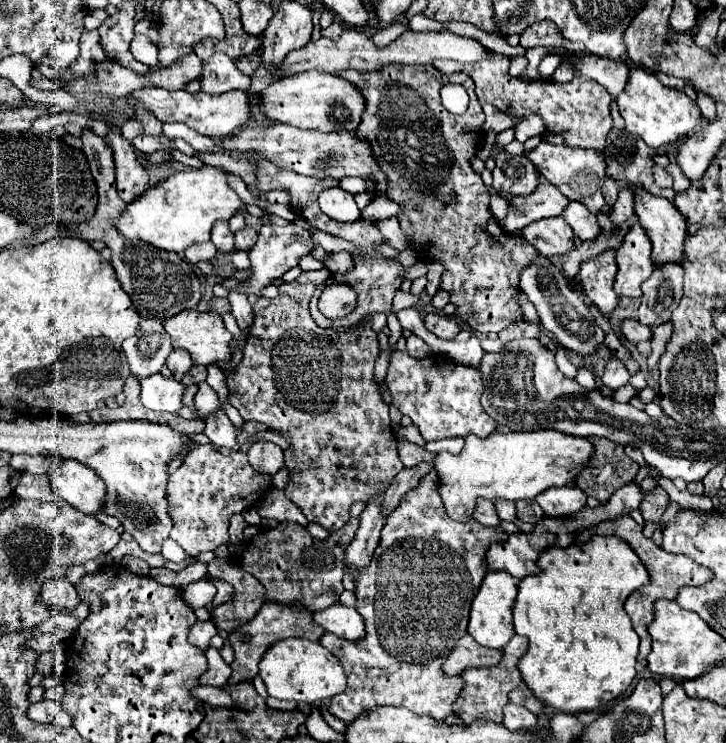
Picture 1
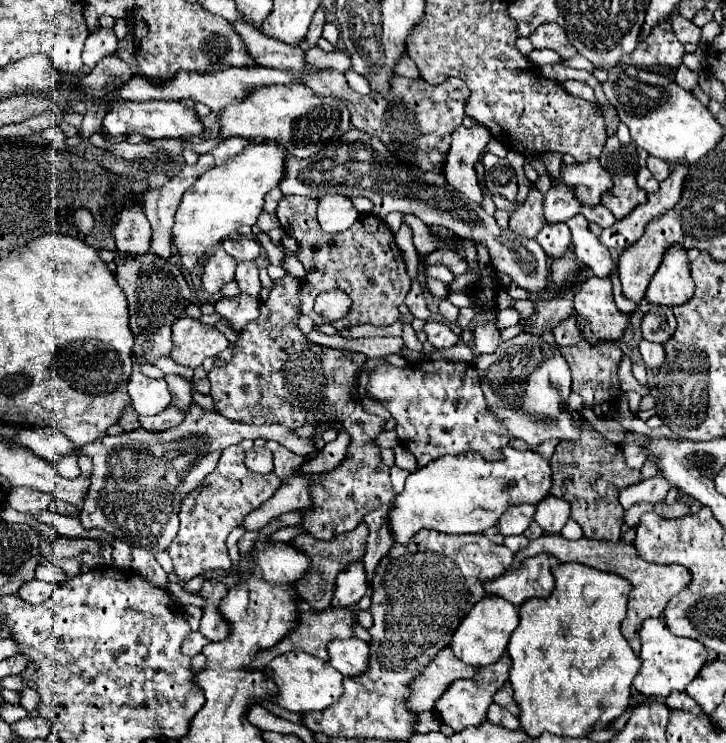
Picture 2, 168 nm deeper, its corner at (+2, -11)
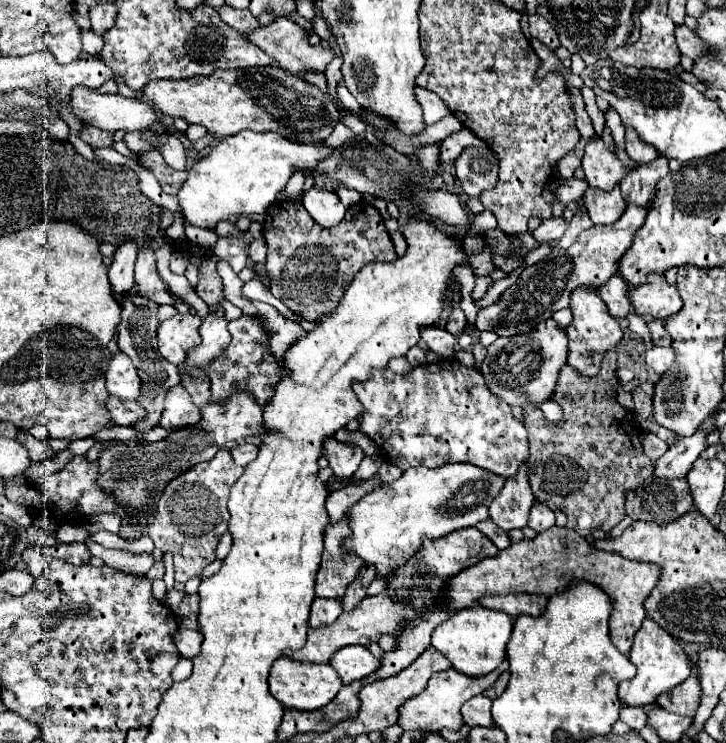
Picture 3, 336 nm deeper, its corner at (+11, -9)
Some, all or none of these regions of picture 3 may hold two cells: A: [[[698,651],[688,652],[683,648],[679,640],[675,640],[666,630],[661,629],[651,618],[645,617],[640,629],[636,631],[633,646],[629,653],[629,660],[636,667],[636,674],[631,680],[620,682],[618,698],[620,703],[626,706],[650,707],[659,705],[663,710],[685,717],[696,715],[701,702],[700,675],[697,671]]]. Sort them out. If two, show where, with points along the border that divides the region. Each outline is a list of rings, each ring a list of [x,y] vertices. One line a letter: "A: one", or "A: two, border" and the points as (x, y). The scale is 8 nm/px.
A: two, border (688, 652), (689, 674), (679, 684), (664, 691), (655, 700), (656, 703)

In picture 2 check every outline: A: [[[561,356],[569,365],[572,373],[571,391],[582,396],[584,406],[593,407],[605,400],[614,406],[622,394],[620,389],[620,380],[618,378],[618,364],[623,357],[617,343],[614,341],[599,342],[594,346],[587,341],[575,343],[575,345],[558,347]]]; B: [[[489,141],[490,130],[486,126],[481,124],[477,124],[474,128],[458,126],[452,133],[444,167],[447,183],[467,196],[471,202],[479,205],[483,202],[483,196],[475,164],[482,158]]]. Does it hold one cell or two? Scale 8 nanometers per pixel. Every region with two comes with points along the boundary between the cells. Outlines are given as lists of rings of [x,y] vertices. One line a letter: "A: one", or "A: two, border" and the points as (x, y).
A: one
B: one

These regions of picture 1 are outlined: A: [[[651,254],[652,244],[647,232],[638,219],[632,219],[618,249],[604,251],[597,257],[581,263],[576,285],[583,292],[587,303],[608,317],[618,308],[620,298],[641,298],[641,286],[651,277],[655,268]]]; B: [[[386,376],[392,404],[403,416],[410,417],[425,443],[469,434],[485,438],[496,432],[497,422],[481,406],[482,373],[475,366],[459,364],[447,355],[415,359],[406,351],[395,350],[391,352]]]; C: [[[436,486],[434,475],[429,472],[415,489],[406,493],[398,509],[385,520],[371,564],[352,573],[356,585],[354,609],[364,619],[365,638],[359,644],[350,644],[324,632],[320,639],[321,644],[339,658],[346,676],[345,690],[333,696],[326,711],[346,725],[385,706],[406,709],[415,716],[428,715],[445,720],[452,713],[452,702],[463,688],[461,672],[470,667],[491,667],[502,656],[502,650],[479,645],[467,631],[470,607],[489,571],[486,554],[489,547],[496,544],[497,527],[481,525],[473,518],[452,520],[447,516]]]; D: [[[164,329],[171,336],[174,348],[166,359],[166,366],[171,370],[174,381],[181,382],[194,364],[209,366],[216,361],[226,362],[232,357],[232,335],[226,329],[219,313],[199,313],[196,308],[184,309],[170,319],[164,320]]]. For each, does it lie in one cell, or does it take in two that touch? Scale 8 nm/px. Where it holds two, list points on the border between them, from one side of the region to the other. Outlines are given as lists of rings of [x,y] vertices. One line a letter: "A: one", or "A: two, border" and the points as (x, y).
A: two, border (616, 250), (615, 261), (617, 269), (613, 289), (619, 298)
B: one
C: two, border (467, 634), (463, 634), (454, 643), (439, 665), (439, 670), (444, 675), (459, 676)
D: two, border (174, 349), (183, 349), (193, 364)

